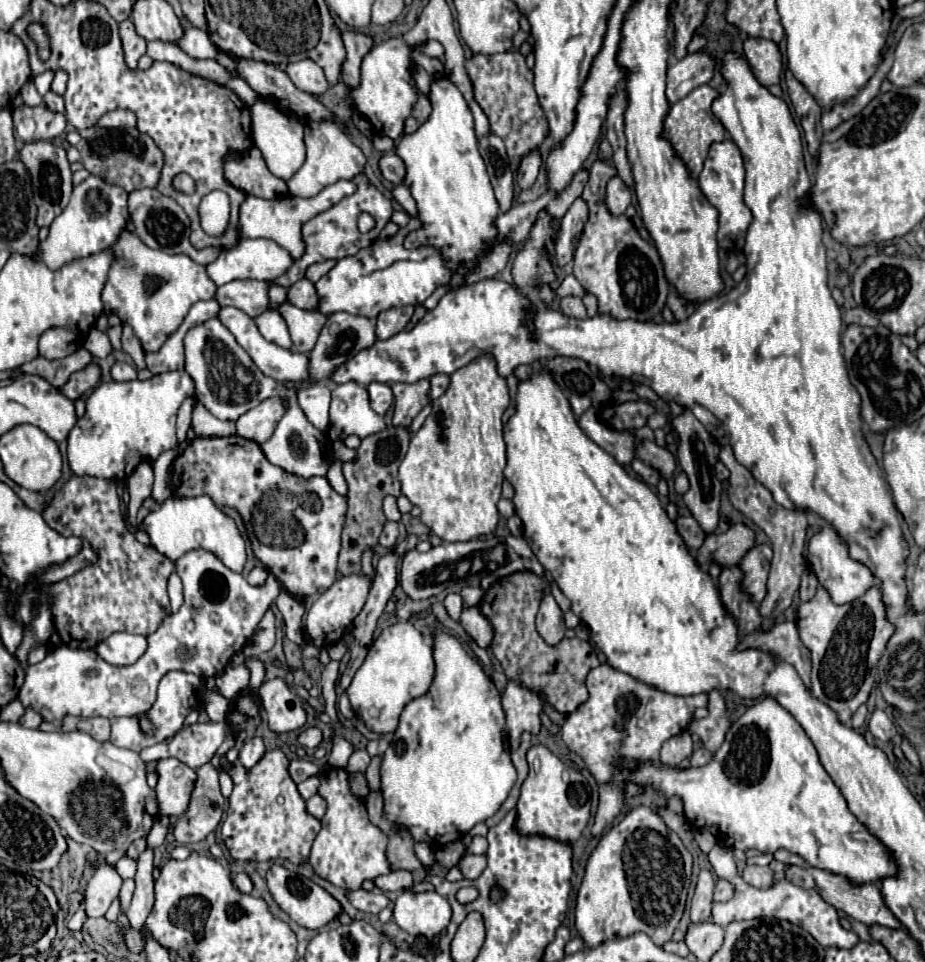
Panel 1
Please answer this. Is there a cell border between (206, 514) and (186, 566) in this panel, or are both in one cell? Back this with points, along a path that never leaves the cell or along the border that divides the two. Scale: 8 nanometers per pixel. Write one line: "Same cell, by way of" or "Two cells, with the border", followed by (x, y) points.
Two cells, with the border (174, 562), (186, 552), (195, 549), (205, 549), (205, 551), (214, 553), (223, 562), (225, 567), (241, 574)

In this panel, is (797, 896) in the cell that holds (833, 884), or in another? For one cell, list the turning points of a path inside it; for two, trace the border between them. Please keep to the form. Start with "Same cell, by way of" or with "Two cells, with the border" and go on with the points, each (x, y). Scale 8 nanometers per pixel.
Two cells, with the border (786, 866), (787, 877), (793, 883), (807, 889), (815, 889), (827, 903), (830, 903), (838, 910)

